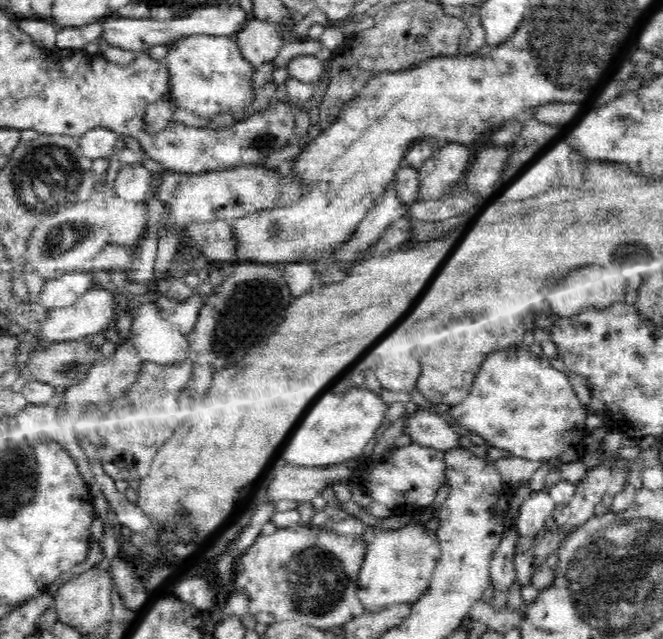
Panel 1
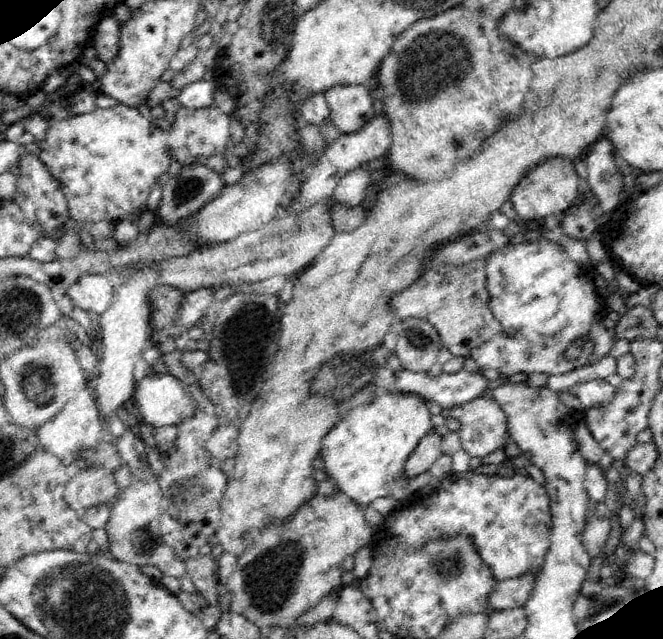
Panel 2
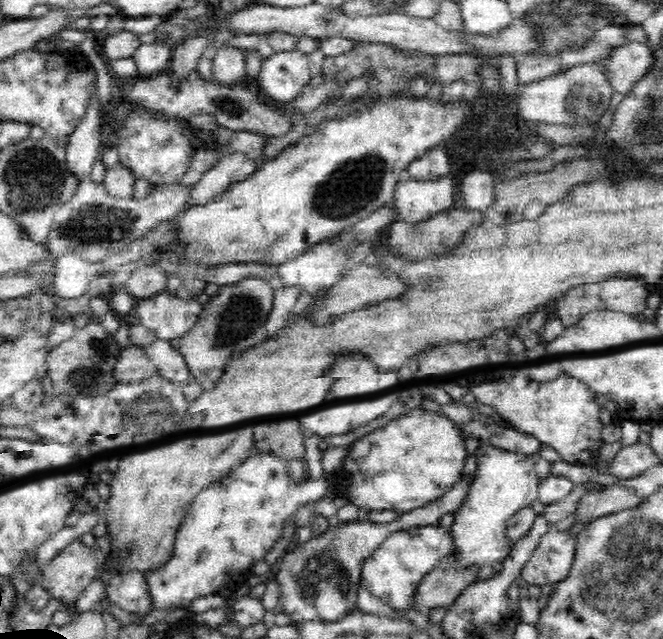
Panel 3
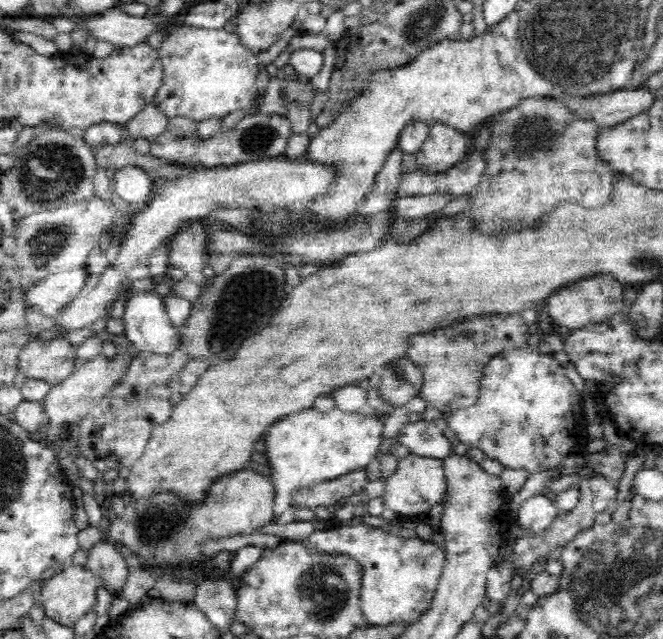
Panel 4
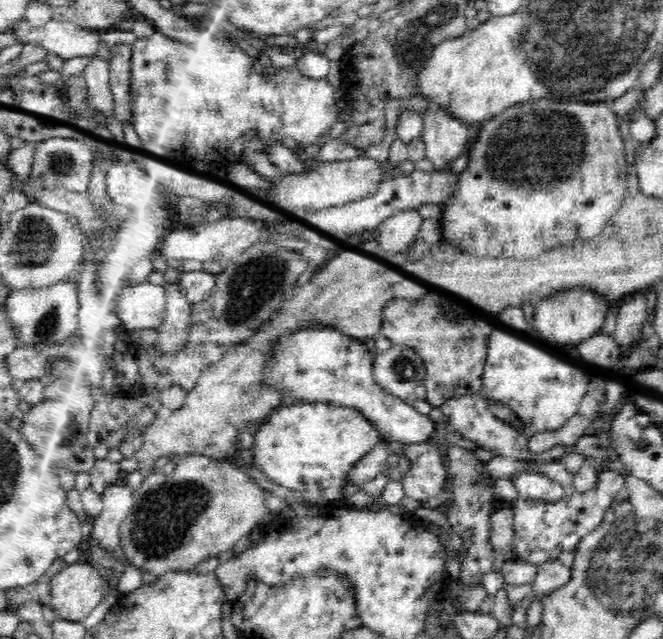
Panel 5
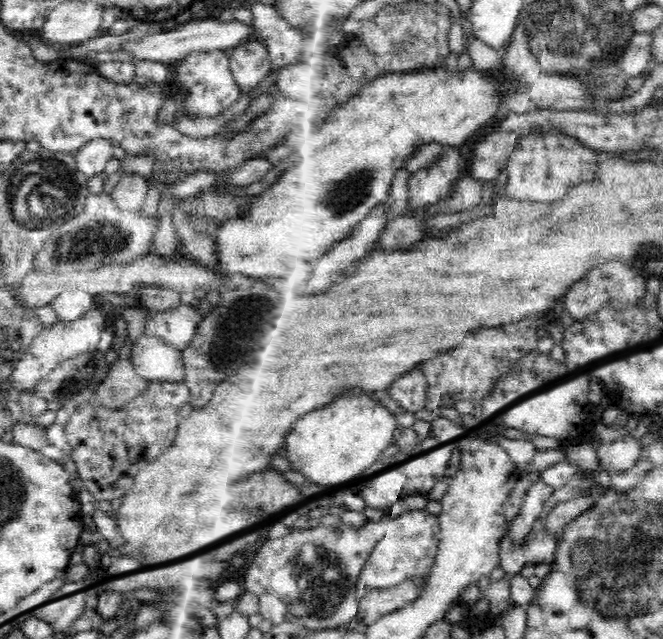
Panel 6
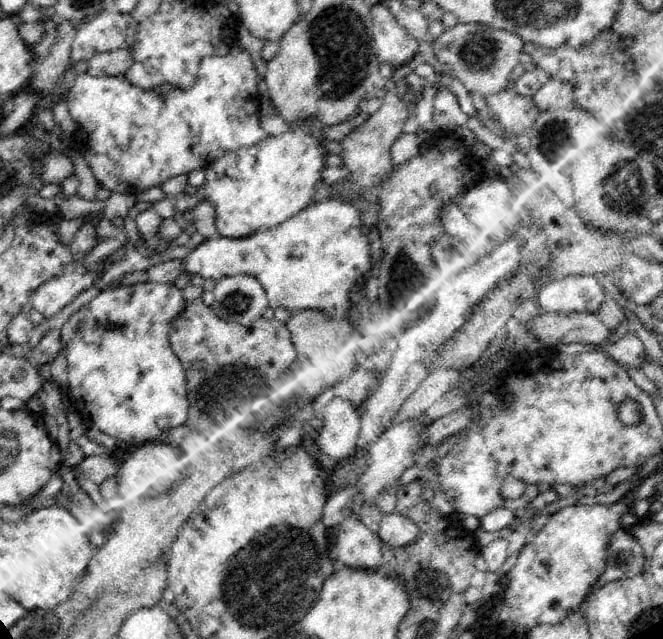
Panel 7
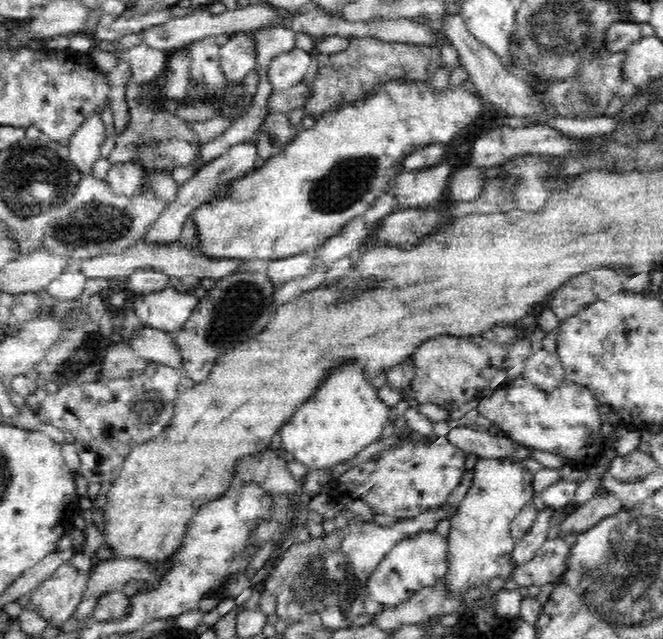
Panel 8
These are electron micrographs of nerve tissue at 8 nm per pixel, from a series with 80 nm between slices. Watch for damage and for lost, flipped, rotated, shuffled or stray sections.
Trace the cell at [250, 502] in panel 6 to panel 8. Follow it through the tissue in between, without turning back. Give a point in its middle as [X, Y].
[271, 467]

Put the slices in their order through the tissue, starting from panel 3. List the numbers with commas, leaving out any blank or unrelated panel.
3, 8, 6, 1, 4, 2, 5, 7

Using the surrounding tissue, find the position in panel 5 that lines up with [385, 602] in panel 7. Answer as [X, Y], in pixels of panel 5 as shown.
[460, 63]

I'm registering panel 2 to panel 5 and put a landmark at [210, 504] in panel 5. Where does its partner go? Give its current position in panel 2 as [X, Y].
[307, 548]

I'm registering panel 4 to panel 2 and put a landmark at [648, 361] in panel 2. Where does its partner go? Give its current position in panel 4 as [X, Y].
[594, 504]

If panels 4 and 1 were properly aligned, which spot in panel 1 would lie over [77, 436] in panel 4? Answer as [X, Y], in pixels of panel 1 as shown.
[89, 440]

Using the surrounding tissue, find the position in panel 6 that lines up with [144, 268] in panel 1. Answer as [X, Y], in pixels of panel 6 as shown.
[141, 283]

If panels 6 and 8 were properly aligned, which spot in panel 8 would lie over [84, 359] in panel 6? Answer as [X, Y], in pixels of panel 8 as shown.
[77, 342]

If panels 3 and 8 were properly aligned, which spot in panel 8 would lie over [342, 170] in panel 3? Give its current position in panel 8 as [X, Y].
[341, 164]

